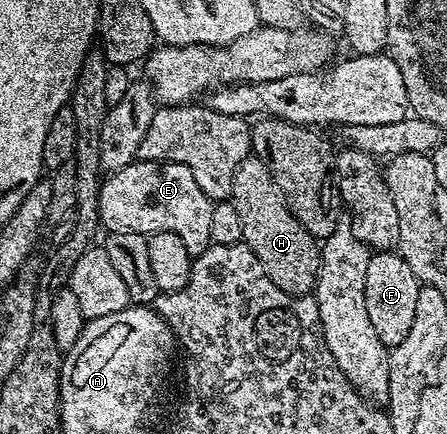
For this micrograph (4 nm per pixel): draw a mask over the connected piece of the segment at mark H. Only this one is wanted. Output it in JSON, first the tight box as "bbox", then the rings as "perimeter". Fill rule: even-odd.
{"bbox":[228,157,322,295],"perimeter":[[[256,157],[245,158],[236,168],[232,180],[232,192],[228,200],[236,208],[240,216],[240,224],[244,227],[242,242],[256,256],[256,260],[260,260],[268,280],[272,280],[272,284],[276,284],[276,288],[280,288],[280,292],[285,294],[309,295],[318,282],[318,269],[322,267],[320,242],[303,228],[300,220],[296,220],[296,216],[286,203],[286,197],[274,182],[270,169]]]}

